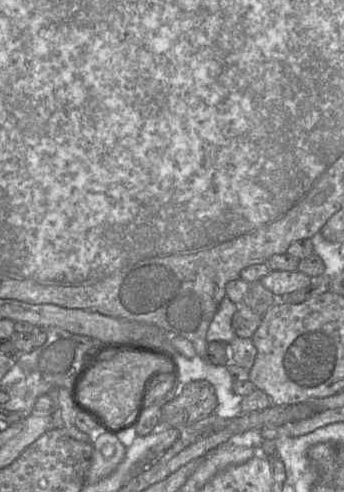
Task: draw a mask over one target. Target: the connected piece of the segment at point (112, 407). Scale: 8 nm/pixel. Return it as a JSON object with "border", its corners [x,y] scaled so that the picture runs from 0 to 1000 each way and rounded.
{"border":[[[311,713],[291,722],[288,734],[230,780],[224,811],[238,823],[267,829],[317,866],[346,866],[384,850],[430,762],[448,754],[485,756],[497,748],[497,736],[474,715]]]}

